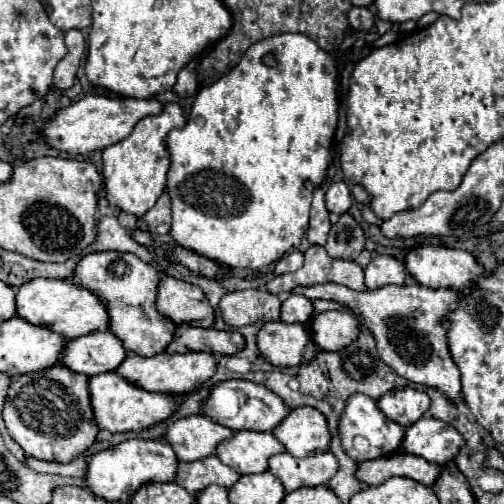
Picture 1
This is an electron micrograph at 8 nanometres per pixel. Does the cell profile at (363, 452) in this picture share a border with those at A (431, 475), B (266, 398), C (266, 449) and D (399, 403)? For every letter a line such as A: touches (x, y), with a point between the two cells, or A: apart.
A: touches (381, 456)
B: apart
C: apart
D: touches (388, 416)

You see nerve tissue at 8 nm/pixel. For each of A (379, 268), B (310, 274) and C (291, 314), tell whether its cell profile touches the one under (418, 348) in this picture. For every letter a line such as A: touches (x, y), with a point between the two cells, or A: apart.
A: touches (386, 285)
B: touches (330, 282)
C: touches (303, 295)

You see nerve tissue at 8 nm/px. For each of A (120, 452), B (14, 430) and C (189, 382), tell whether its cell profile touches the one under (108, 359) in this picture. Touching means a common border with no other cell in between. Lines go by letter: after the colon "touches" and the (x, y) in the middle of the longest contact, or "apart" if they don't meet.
A: apart
B: touches (75, 370)
C: touches (121, 362)

